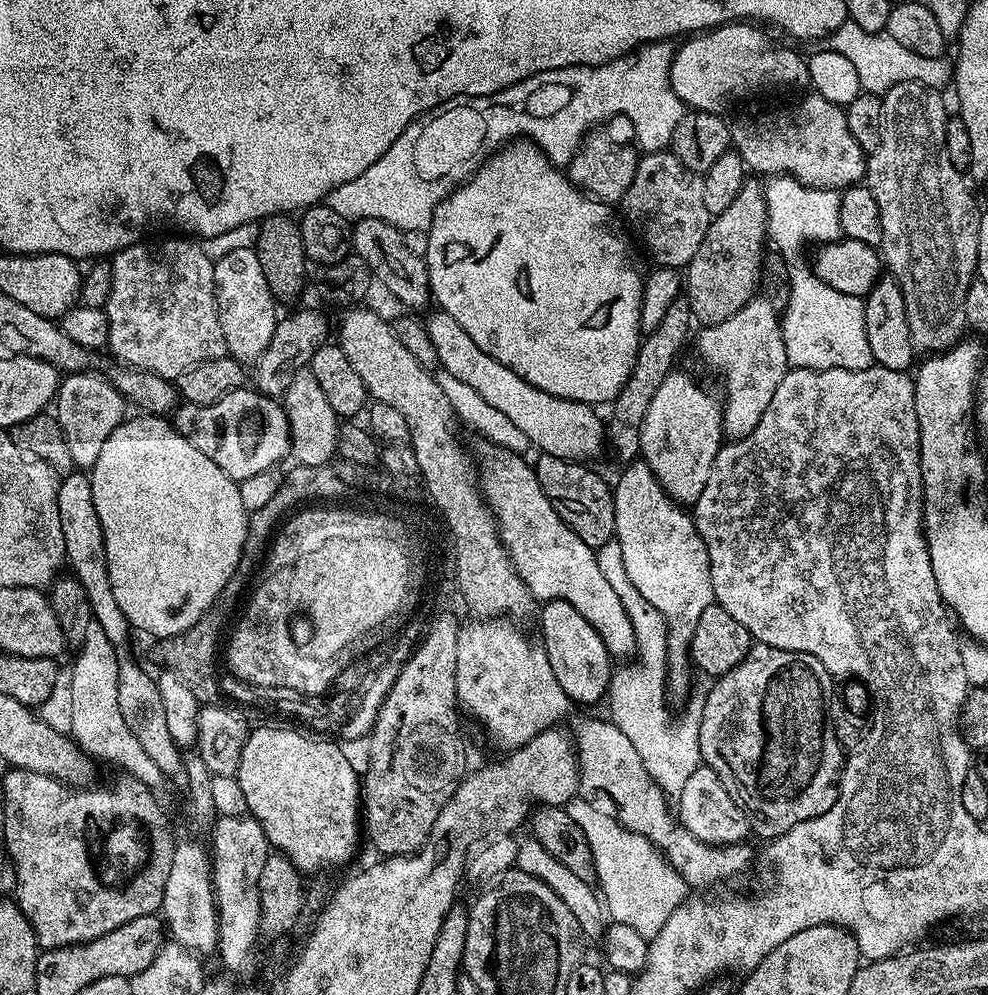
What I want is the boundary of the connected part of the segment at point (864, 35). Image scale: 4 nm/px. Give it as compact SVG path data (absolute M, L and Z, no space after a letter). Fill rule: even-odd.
M845 20L838 30L819 41L819 49L826 52L838 53L845 56L855 67L861 89L873 95L884 95L890 86L899 82L922 82L923 85L942 90L953 81L953 63L944 56L918 55L906 49L902 43L895 41L887 32L870 33L853 20Z

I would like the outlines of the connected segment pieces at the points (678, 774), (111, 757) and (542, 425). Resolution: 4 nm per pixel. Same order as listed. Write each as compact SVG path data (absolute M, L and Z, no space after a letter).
M615 539L606 542L602 547L595 549L596 561L602 574L614 586L614 594L622 598L622 606L626 606L630 622L634 626L636 635L636 647L640 656L640 669L632 672L625 678L620 670L613 671L612 683L608 686L606 704L612 707L610 719L618 724L622 734L634 742L634 750L642 758L650 778L660 789L665 797L672 798L680 793L682 786L690 779L690 774L701 767L700 743L698 742L698 730L702 718L702 706L704 696L698 694L688 704L688 713L681 720L671 720L664 713L664 696L666 697L666 664L668 658L668 626L665 624L662 614L638 594L634 582L626 578L626 566L622 563L622 546Z
M94 619L86 626L77 660L73 661L73 719L70 734L91 757L124 766L123 771L153 791L161 791L166 779L129 730L118 704L117 649L109 642L102 626Z
M439 310L426 320L426 327L430 336L430 341L437 351L439 367L443 371L454 374L454 378L466 382L466 386L478 390L482 394L485 402L490 402L494 410L501 414L506 414L522 434L526 434L529 445L533 449L539 450L546 456L557 456L563 460L574 460L577 462L591 461L591 456L596 456L606 448L606 424L595 407L591 404L574 402L573 400L563 400L554 394L546 394L544 390L538 390L536 386L530 386L510 366L502 366L450 314Z

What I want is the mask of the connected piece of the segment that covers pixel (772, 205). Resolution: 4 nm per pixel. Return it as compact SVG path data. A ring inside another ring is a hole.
M768 176L764 184L768 207L768 235L771 243L792 262L811 240L817 245L841 239L840 192L834 188L806 188L792 176Z

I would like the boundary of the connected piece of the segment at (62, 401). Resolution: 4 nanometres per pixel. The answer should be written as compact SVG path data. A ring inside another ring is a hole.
M96 370L69 373L61 381L54 401L54 414L63 430L75 467L91 469L101 454L106 439L124 422L126 410L128 406L124 396L112 384L111 379L96 373Z

